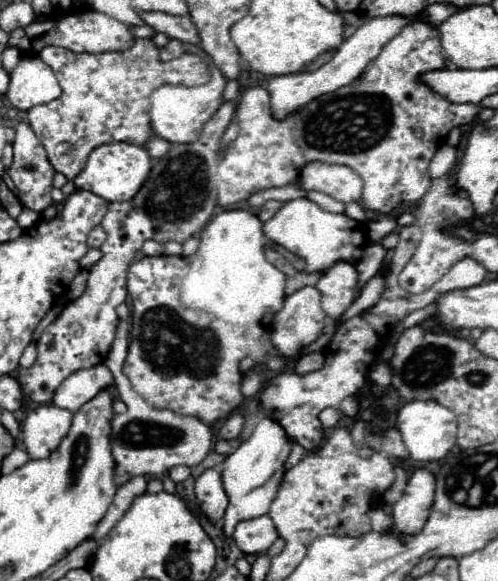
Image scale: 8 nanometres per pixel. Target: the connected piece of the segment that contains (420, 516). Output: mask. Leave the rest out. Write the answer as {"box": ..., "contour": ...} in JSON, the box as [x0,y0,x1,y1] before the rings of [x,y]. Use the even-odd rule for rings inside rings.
{"box":[391,469,435,535],"contour":[[[417,469],[399,501],[391,507],[393,529],[401,535],[417,535],[431,511],[435,495],[435,477],[427,469]]]}

